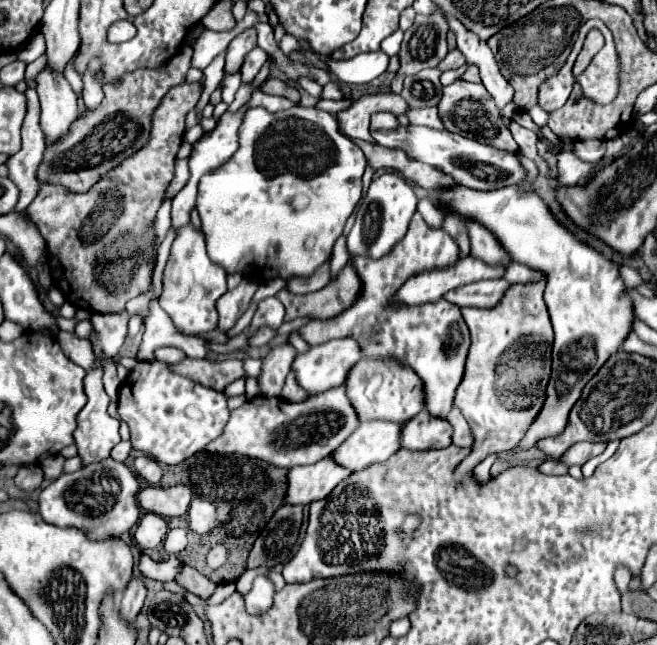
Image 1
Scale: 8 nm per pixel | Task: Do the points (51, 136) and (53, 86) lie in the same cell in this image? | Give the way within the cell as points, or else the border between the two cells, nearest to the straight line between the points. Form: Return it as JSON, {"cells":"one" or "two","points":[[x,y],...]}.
{"cells":"one","points":[[51,111]]}

